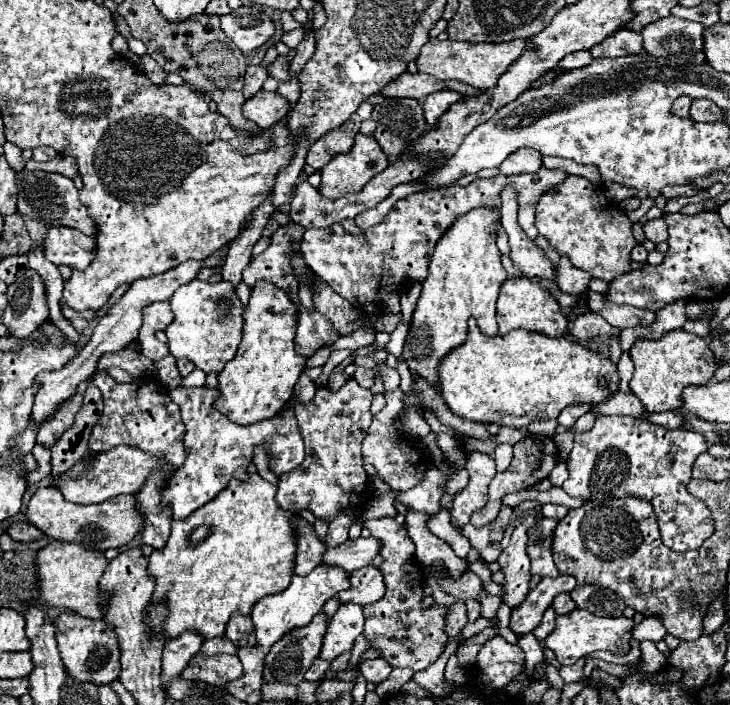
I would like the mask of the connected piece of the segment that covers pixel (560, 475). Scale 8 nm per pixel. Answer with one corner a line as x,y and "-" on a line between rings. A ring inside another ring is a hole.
561,461
561,463
557,463
557,465
555,465
555,471
551,471
549,481
551,481
551,485
553,485
553,487
561,487
565,479
567,479
567,465

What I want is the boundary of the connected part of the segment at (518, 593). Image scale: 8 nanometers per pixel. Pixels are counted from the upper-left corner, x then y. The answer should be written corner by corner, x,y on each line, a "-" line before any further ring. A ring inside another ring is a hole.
541,515
537,517
527,517
515,531
513,531
513,537
511,537
511,543
509,547
501,553
499,557
499,565
503,569
503,575
505,575
505,581
503,581
503,603
507,603
511,609
519,607
527,593
529,593
529,581
531,581
531,563
529,563
529,557
527,557
527,529
531,527
531,523
535,523
535,519
539,519

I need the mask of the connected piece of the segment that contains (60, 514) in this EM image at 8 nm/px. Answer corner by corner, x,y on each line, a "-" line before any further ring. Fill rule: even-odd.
41,487
29,501
27,521
39,527
47,537
57,541
77,541
83,547
107,551
111,547
125,547
143,531
143,515
137,511
135,495
119,495
99,505
75,505
63,499
57,487

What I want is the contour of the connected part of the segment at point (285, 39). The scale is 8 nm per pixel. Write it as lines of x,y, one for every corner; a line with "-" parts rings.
297,28
293,31
284,33
281,41
286,44
289,48
295,49
298,44
304,39
304,32
302,28

